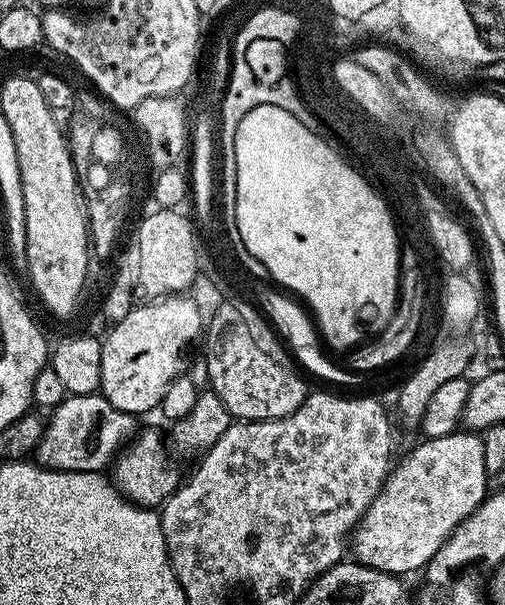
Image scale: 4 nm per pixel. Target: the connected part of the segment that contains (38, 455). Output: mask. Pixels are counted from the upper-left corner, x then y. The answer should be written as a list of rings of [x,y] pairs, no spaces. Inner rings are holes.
[[[100,393],[94,395],[68,395],[60,404],[51,408],[49,415],[52,416],[47,416],[40,443],[37,444],[34,450],[34,459],[40,466],[49,467],[55,471],[103,472],[138,431],[138,426],[136,427],[136,423],[138,423],[137,416],[116,409]]]

